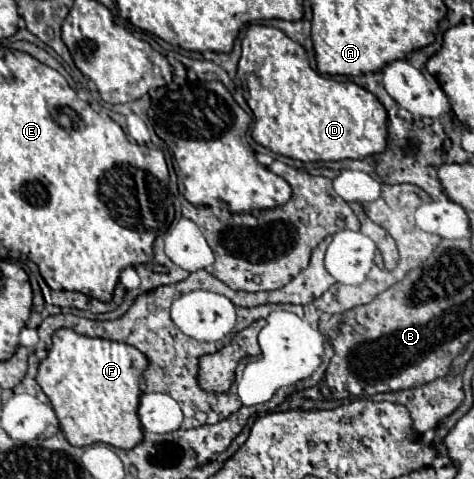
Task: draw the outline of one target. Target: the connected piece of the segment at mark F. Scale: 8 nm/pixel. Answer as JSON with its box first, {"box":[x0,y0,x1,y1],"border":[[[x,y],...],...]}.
{"box":[35,328,147,450],"border":[[[61,328],[53,334],[53,346],[47,358],[41,360],[35,380],[51,400],[59,426],[71,446],[103,442],[129,450],[143,438],[137,406],[145,366],[147,358],[129,344],[89,338],[71,328]]]}

